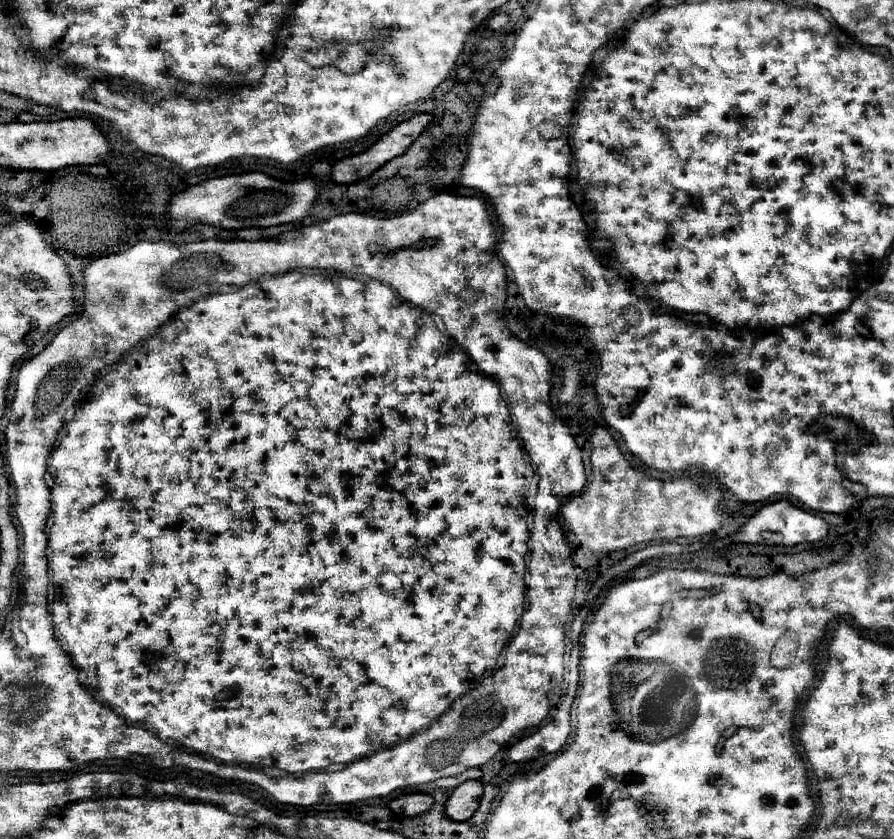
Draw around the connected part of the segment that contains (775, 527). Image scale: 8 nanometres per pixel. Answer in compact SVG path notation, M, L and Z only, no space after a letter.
M777 500L777 502L765 504L765 506L763 506L755 516L751 516L735 534L731 534L729 540L731 540L731 542L747 542L747 544L755 544L755 542L763 544L763 542L765 542L765 538L763 538L765 532L779 534L779 536L781 536L781 538L779 538L779 544L783 544L783 546L793 546L793 544L819 542L819 540L823 540L823 538L827 536L827 532L829 532L829 524L827 524L823 518L819 518L819 516L815 516L815 514L811 514L811 512L805 512L805 510L793 506L793 504L787 502L787 500Z

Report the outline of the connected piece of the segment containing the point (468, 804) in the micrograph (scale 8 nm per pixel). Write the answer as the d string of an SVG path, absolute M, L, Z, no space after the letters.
M477 780L463 782L459 788L453 790L449 800L445 802L445 814L451 820L469 820L473 812L479 808L479 798L483 794L483 786Z

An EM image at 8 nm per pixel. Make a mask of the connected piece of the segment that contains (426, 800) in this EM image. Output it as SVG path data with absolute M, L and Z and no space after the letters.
M421 792L403 794L395 800L391 800L389 806L397 816L419 816L419 814L425 814L433 806L433 798L429 794L421 794Z

